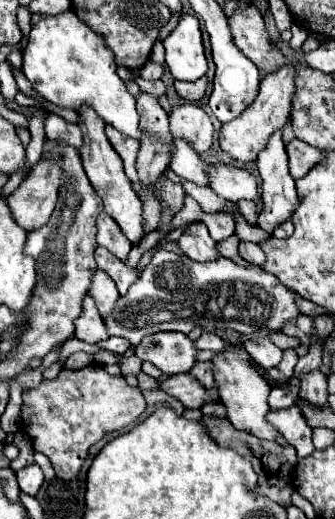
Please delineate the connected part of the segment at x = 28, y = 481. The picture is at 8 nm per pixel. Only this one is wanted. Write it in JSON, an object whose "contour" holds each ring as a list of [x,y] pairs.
{"contour":[[[34,463],[34,465],[28,465],[20,471],[16,471],[16,477],[18,477],[18,483],[20,483],[20,489],[28,495],[36,495],[42,481],[44,481],[44,475],[42,475],[42,469]]]}

